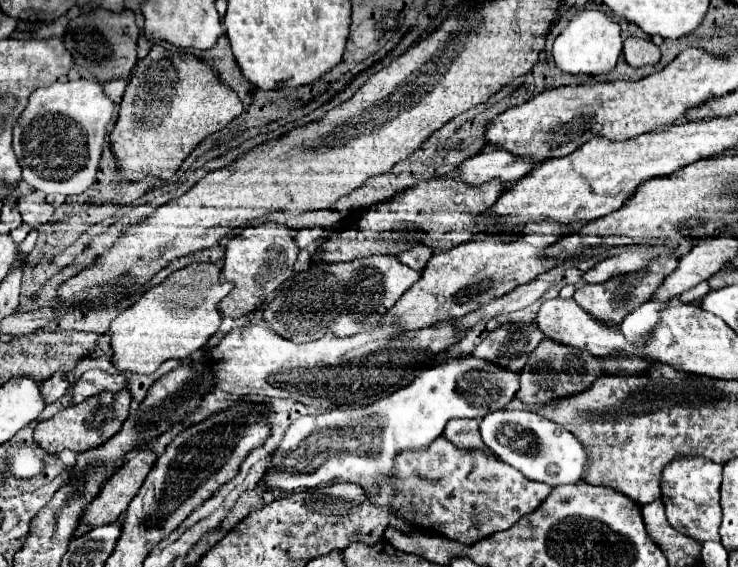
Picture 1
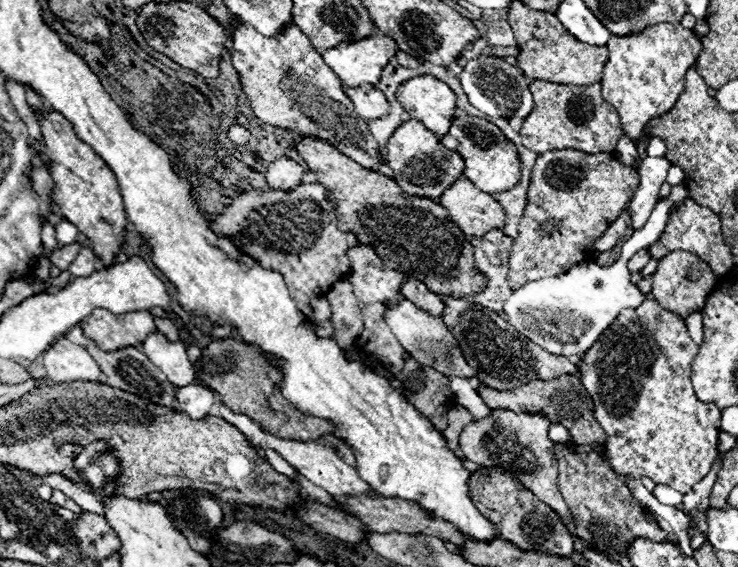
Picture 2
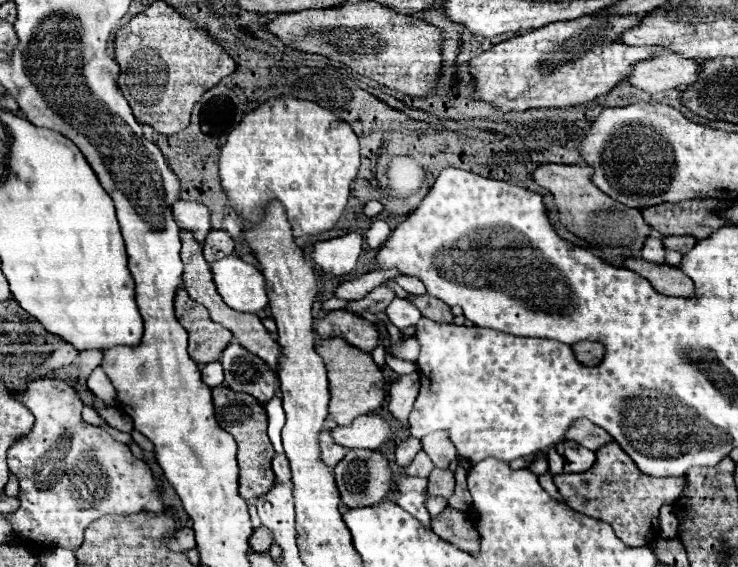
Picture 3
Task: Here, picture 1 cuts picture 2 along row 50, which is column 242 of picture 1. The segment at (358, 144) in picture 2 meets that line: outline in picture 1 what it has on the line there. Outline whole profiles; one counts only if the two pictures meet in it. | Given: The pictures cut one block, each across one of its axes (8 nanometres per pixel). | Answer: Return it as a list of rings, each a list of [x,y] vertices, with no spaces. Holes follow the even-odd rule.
[[[266,222],[258,226],[244,228],[238,236],[234,236],[226,244],[224,252],[224,266],[222,266],[222,282],[232,282],[234,288],[232,292],[220,302],[220,314],[222,316],[232,316],[232,318],[242,318],[250,312],[254,312],[260,304],[266,302],[266,298],[284,282],[292,276],[292,266],[298,256],[298,246],[294,244],[292,230]]]

